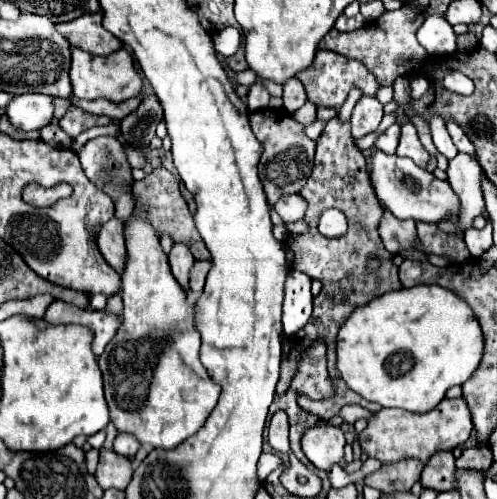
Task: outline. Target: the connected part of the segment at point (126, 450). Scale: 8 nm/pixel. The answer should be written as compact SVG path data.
M118 433L118 435L116 435L116 439L114 439L114 451L116 451L118 455L132 457L132 455L136 455L138 449L140 449L140 443L138 443L134 437L130 437L130 435L126 435L126 433Z

